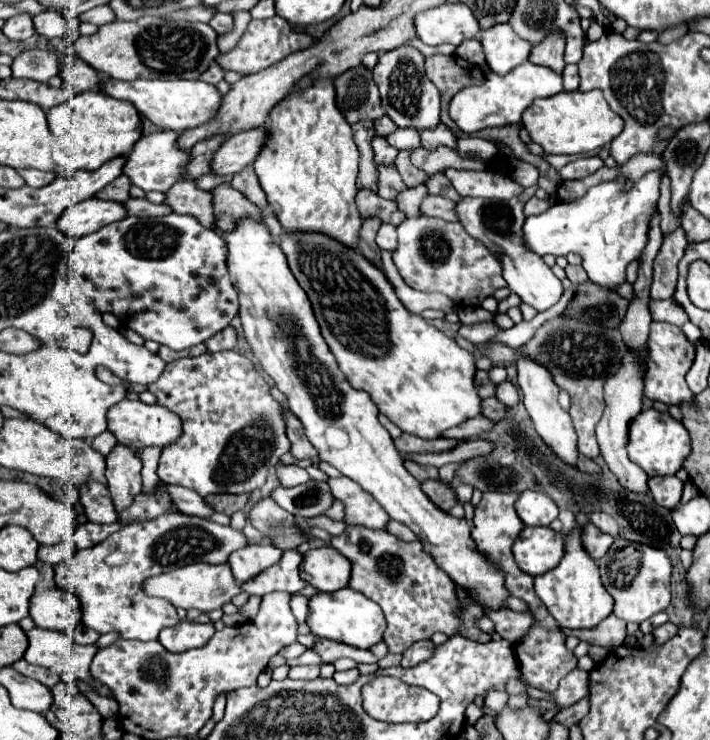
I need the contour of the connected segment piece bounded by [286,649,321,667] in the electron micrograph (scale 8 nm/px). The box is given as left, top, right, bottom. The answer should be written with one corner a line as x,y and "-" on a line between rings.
307,649
301,656
295,659
290,659
286,661
286,665
289,667
298,665
310,665
310,664
321,664
321,659
319,655
313,651
313,649

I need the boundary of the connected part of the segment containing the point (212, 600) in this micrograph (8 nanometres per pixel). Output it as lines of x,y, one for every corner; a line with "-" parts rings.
193,563
187,567
173,569
171,573
163,573
159,577
153,577
145,583
145,591
155,597
163,597
175,607
181,609
199,609
203,613
209,613
213,609
221,609
225,603
229,603
235,595
241,593
241,585
237,579
233,579
231,567
227,563
211,565
211,563

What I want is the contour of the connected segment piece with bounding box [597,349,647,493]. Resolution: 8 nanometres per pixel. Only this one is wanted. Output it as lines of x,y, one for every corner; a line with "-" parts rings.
627,349
627,355
621,359
621,367
613,377
605,381
605,413
597,423
597,441
601,447
601,455
607,467
617,475
619,483
633,493
647,493
647,473
635,465
627,457
627,437
629,437
629,423
635,415
641,413
643,407
643,389
645,389
645,359
637,355
633,349

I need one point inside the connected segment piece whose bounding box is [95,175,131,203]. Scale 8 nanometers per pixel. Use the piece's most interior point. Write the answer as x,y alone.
118,191

